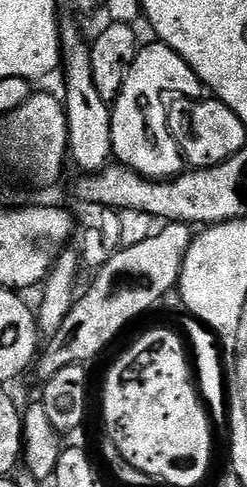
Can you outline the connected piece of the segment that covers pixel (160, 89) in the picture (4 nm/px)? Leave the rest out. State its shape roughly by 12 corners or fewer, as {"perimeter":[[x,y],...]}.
{"perimeter":[[160,41],[144,44],[111,104],[120,166],[173,179],[187,164],[164,95],[207,88]]}

